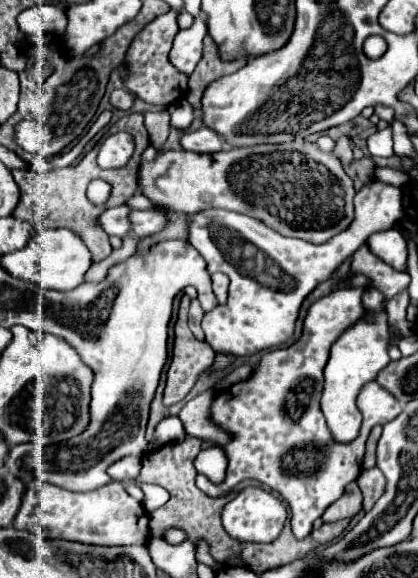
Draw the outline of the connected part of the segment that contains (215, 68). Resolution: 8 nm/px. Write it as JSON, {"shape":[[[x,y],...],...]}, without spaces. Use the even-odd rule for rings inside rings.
{"shape":[[[205,37],[203,39],[203,59],[199,61],[199,65],[195,67],[193,75],[189,77],[189,103],[199,109],[201,107],[201,95],[203,95],[203,89],[213,81],[213,79],[219,79],[223,75],[229,75],[229,73],[235,73],[237,69],[241,69],[245,65],[245,59],[237,59],[237,61],[221,61],[219,53],[217,53],[217,47],[215,43]]]}

